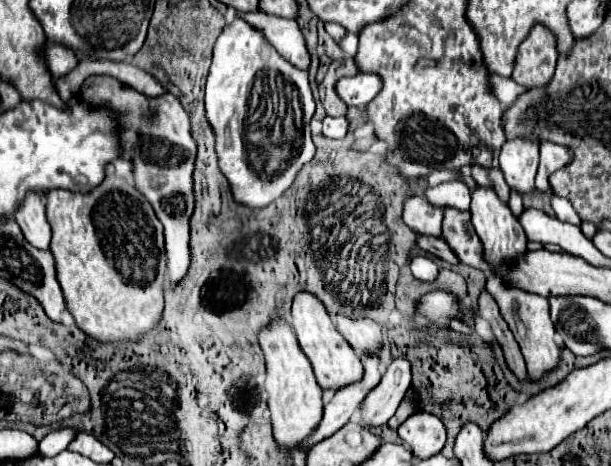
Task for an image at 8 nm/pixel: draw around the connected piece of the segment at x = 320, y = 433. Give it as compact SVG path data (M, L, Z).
M361 356L361 362L363 362L363 368L365 368L363 380L357 382L357 384L345 386L345 388L335 392L333 400L329 404L325 404L325 414L323 414L321 424L303 442L305 446L317 444L323 438L329 438L341 426L345 426L349 422L349 418L353 416L353 412L357 410L357 406L361 404L361 400L365 400L365 396L379 384L381 374L379 374L379 360L377 360L377 356Z

